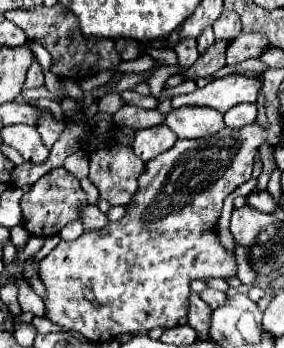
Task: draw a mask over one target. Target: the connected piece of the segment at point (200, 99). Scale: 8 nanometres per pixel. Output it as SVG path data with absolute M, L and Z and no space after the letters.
M230 74L226 78L214 80L206 84L204 88L194 90L192 94L174 96L172 108L182 106L208 106L218 112L226 112L236 104L242 102L256 102L258 88L262 86L262 80L256 76L242 76L242 74Z

